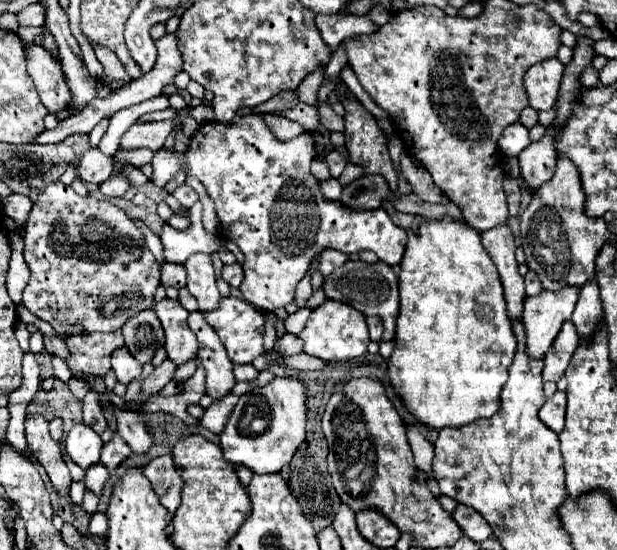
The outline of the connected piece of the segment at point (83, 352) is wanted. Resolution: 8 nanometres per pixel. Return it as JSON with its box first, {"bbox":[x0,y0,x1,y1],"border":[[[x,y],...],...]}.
{"bbox":[67,332,123,378],"border":[[[93,332],[85,336],[69,336],[67,348],[71,352],[71,358],[67,360],[67,364],[77,378],[81,378],[81,372],[105,376],[111,368],[111,352],[119,346],[123,346],[121,332]]]}

